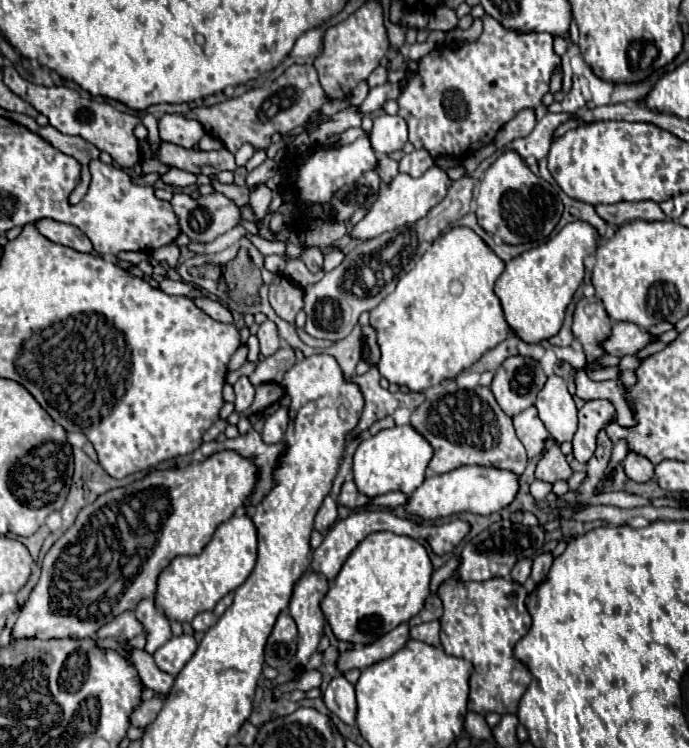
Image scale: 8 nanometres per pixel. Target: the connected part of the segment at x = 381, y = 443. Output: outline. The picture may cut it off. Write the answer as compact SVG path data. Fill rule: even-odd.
M408 424L408 426L394 426L390 430L382 430L366 440L356 448L354 454L354 484L358 492L366 494L368 498L400 490L404 494L412 494L424 480L424 470L432 458L430 444Z

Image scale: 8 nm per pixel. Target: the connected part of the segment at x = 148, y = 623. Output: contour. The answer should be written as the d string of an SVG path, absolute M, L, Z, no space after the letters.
M152 598L142 600L134 614L138 616L138 622L144 626L144 634L146 634L144 650L148 654L154 654L166 640L172 638L170 622L168 622L168 618L162 612L158 612L154 608L154 600Z

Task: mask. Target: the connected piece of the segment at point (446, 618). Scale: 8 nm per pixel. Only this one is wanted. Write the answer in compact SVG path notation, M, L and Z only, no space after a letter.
M496 576L484 582L458 582L448 578L440 586L444 614L440 618L440 642L447 654L466 658L474 670L470 676L468 710L478 714L516 714L518 702L532 676L514 658L514 644L530 630L532 618L526 610L526 588L514 580Z

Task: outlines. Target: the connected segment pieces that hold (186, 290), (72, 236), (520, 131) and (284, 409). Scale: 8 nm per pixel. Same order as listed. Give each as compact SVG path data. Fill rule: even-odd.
M164 278L160 282L160 290L166 292L166 294L174 294L174 296L186 296L186 298L200 298L202 292L198 288L194 288L192 284L188 282L182 282L182 280L168 280Z
M50 218L36 220L34 226L42 236L46 236L48 240L52 240L56 244L70 246L70 248L74 248L78 252L92 252L90 238L82 230L78 230L76 226L70 226L70 224L64 224L64 222L56 222L56 220L50 220Z
M530 108L520 110L498 134L496 134L496 148L504 148L508 142L516 140L516 138L524 138L528 136L536 126L536 112Z
M288 396L282 398L280 402L280 408L266 420L266 426L262 430L262 440L266 444L278 444L284 440L284 430L288 426Z

